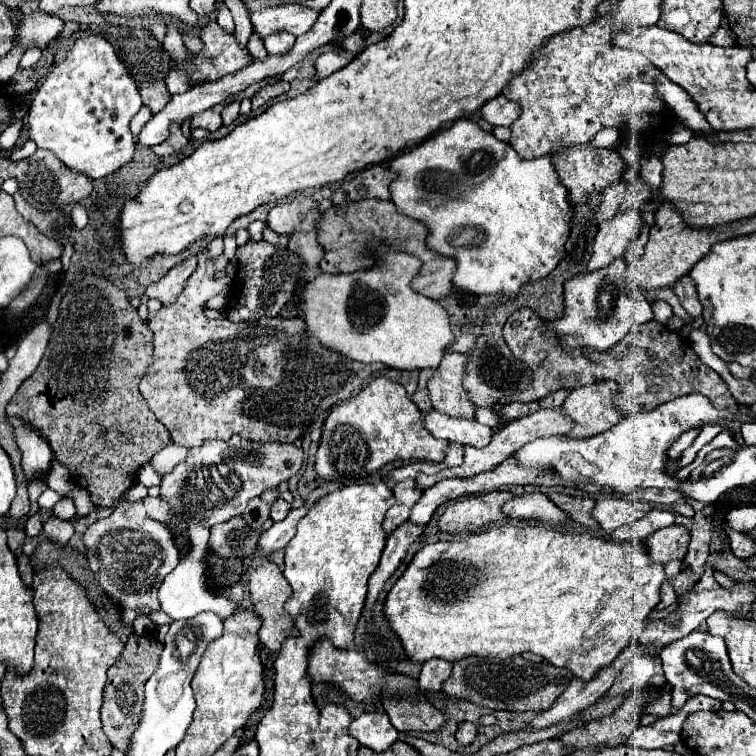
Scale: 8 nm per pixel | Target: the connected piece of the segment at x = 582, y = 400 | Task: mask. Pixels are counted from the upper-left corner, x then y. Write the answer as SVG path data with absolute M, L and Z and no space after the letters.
M613 381L573 389L561 407L561 413L573 421L573 429L565 437L587 439L617 425L623 415L613 407L613 395Z

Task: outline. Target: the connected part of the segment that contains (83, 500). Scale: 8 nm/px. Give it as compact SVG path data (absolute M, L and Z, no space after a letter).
M75 487L73 491L69 491L69 497L75 499L75 507L77 507L77 515L83 517L83 515L89 515L95 505L91 503L91 497L89 497L89 491L83 489L83 487Z

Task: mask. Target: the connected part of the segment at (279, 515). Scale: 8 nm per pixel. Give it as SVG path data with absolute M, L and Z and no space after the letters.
M279 497L279 499L273 503L273 507L271 507L271 519L273 519L273 521L281 521L281 519L287 517L289 511L291 511L291 503L287 503L285 499Z

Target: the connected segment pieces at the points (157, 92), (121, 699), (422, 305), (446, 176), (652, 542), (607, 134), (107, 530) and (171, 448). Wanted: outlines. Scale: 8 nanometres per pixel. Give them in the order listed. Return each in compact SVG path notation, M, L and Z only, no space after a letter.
M155 79L155 81L137 81L137 89L141 93L141 99L143 99L143 105L147 105L151 109L151 113L157 113L161 111L167 101L171 99L171 95L167 93L165 89L165 83L161 79Z
M151 631L143 635L131 633L125 643L123 653L117 657L113 667L109 667L107 671L107 683L103 689L101 723L113 747L119 747L121 751L127 749L127 741L139 723L139 713L143 705L143 687L145 687L145 681L155 673L161 651L163 651L163 643L157 639L155 633Z
M379 249L377 255L379 261L371 269L347 275L319 273L305 285L301 317L309 333L353 361L379 361L403 371L437 369L453 333L447 311L409 287L421 261L393 249Z
M459 119L449 129L443 129L421 145L397 155L387 167L397 175L389 187L391 201L401 213L427 225L427 245L431 249L457 263L453 283L459 289L477 295L511 297L519 293L525 281L547 277L561 261L565 241L571 233L573 209L551 157L521 159L509 143L479 129L475 121Z
M671 525L647 537L647 547L653 561L681 559L687 553L691 533L683 525Z
M605 128L599 131L594 140L591 141L592 145L596 148L614 148L621 142L621 134L617 128Z
M121 499L107 519L99 519L87 527L83 543L97 583L113 601L141 613L159 611L157 589L165 575L177 567L179 549L175 549L171 531L147 515L143 501Z
M169 443L165 449L161 449L159 453L153 455L151 465L153 465L153 469L155 469L161 477L165 477L165 473L171 473L171 469L173 469L179 461L183 461L185 455L187 455L187 447L177 445L177 443Z

